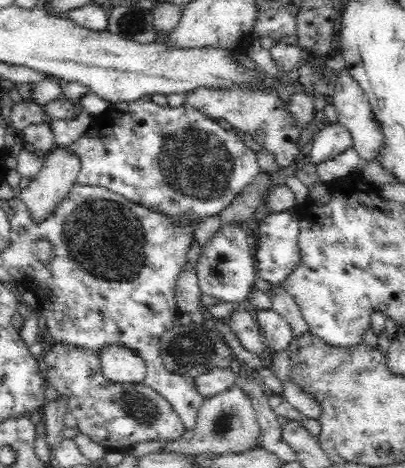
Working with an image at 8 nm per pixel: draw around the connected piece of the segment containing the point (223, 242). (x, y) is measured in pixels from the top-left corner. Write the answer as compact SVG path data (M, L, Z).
M230 226L219 229L203 246L195 265L198 286L203 295L212 296L219 302L226 303L239 303L250 297L253 283L255 283L255 261L247 241L247 233L242 226Z

